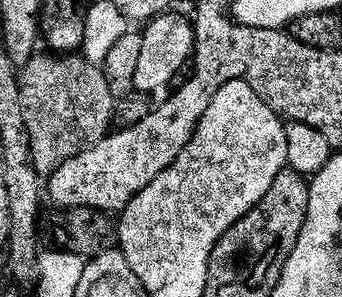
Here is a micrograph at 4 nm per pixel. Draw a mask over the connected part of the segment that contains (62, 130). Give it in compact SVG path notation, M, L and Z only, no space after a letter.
M38 53L23 68L19 78L23 97L23 117L27 117L27 133L31 133L35 169L43 177L55 174L57 168L67 160L74 159L82 151L88 151L93 144L100 143L110 134L109 126L113 123L115 102L101 67L91 65L83 57L54 57L49 53Z

